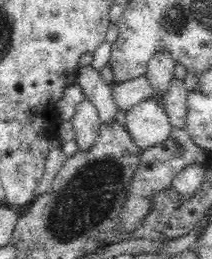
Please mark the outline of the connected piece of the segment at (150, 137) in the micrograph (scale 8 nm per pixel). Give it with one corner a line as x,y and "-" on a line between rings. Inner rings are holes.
159,98
145,99
126,112
126,128
145,151
172,136
174,127

